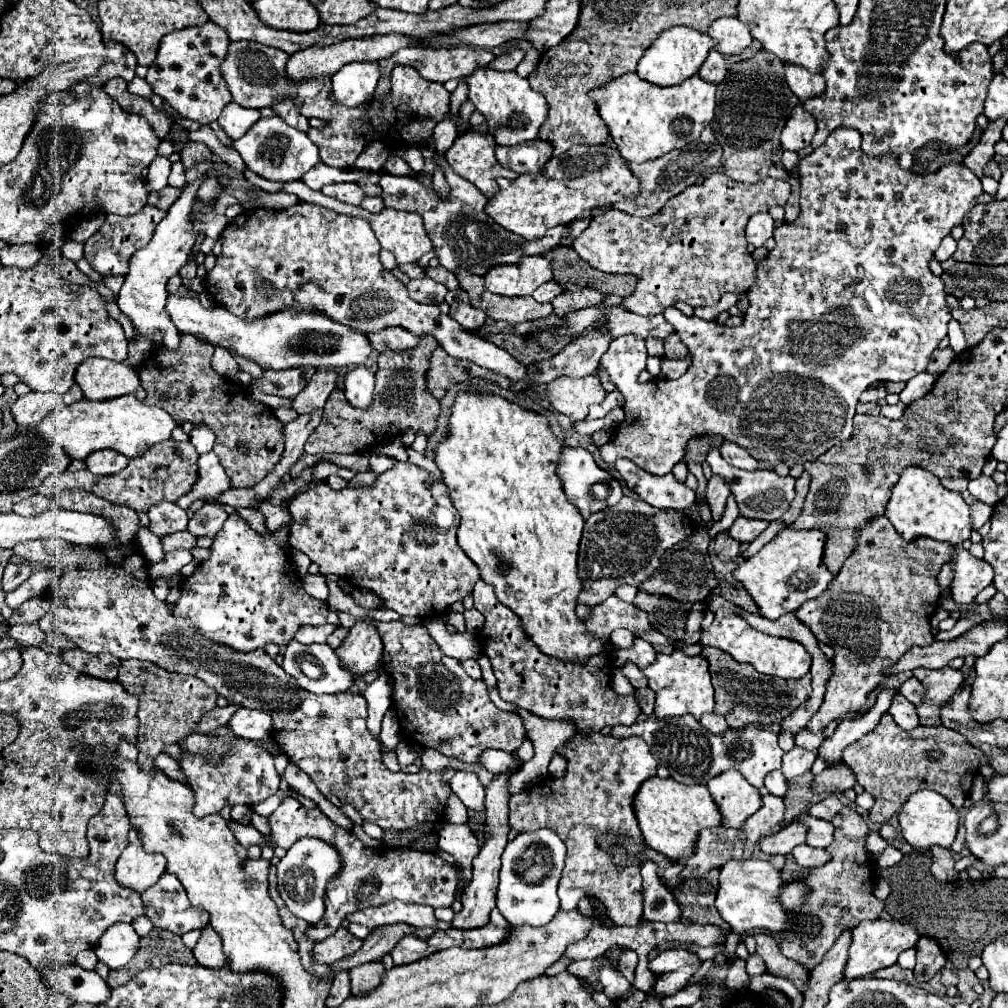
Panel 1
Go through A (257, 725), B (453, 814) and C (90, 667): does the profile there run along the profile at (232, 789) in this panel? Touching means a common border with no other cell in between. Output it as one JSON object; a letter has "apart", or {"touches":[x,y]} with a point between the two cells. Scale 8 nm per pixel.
{"A":{"touches":[246,738]},"B":"apart","C":"apart"}

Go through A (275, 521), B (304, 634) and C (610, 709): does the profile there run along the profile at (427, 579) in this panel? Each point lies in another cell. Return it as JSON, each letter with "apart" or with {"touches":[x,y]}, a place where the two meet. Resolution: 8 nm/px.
{"A":{"touches":[291,516]},"B":"apart","C":{"touches":[473,586]}}

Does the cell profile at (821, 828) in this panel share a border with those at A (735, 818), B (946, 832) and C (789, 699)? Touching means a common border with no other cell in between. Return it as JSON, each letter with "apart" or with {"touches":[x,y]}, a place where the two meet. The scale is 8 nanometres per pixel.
{"A":"apart","B":"apart","C":"apart"}

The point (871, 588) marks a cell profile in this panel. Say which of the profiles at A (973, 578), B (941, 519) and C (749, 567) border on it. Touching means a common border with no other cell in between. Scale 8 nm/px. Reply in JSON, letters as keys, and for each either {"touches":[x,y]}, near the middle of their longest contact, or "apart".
{"A":{"touches":[952,556]},"B":{"touches":[918,538]},"C":{"touches":[817,595]}}

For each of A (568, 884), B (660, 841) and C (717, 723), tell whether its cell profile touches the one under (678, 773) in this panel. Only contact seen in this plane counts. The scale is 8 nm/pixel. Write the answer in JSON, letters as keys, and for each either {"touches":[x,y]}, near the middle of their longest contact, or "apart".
{"A":{"touches":[642,739]},"B":{"touches":[686,783]},"C":{"touches":[710,731]}}

